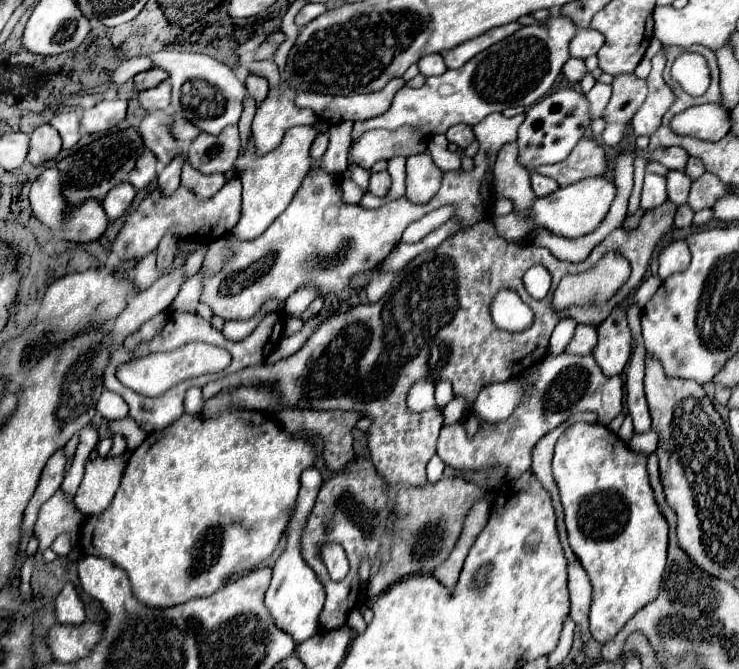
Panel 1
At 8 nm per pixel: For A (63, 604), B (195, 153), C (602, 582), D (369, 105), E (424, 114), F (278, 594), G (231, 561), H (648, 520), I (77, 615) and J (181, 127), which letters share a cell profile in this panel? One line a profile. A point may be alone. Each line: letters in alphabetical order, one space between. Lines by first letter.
A I
B
C H
D
E
F
G
J

